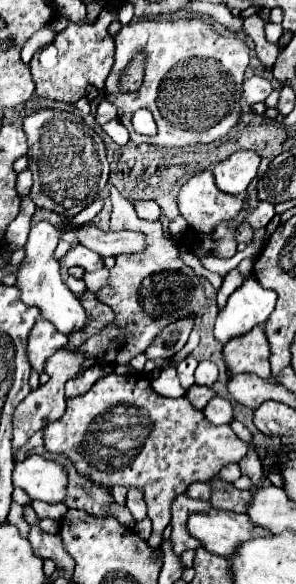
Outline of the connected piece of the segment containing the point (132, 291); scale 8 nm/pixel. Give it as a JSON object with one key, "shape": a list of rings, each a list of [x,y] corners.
{"shape":[[[116,187],[110,189],[110,199],[112,199],[110,231],[140,231],[140,233],[146,235],[146,245],[144,245],[144,251],[140,251],[140,253],[116,255],[116,265],[110,269],[108,283],[96,293],[96,299],[100,303],[108,305],[116,313],[116,317],[100,333],[92,335],[78,349],[74,349],[74,351],[84,355],[82,369],[80,369],[80,373],[76,377],[80,377],[92,365],[128,365],[132,357],[136,357],[136,355],[146,351],[146,347],[162,331],[162,327],[166,327],[168,323],[174,323],[174,321],[186,317],[188,313],[196,313],[204,305],[204,287],[200,285],[202,283],[200,277],[196,277],[194,271],[178,257],[178,247],[176,247],[176,243],[172,239],[164,237],[162,223],[160,221],[142,221],[142,219],[138,219],[132,203],[128,199],[124,199],[118,193]]]}

